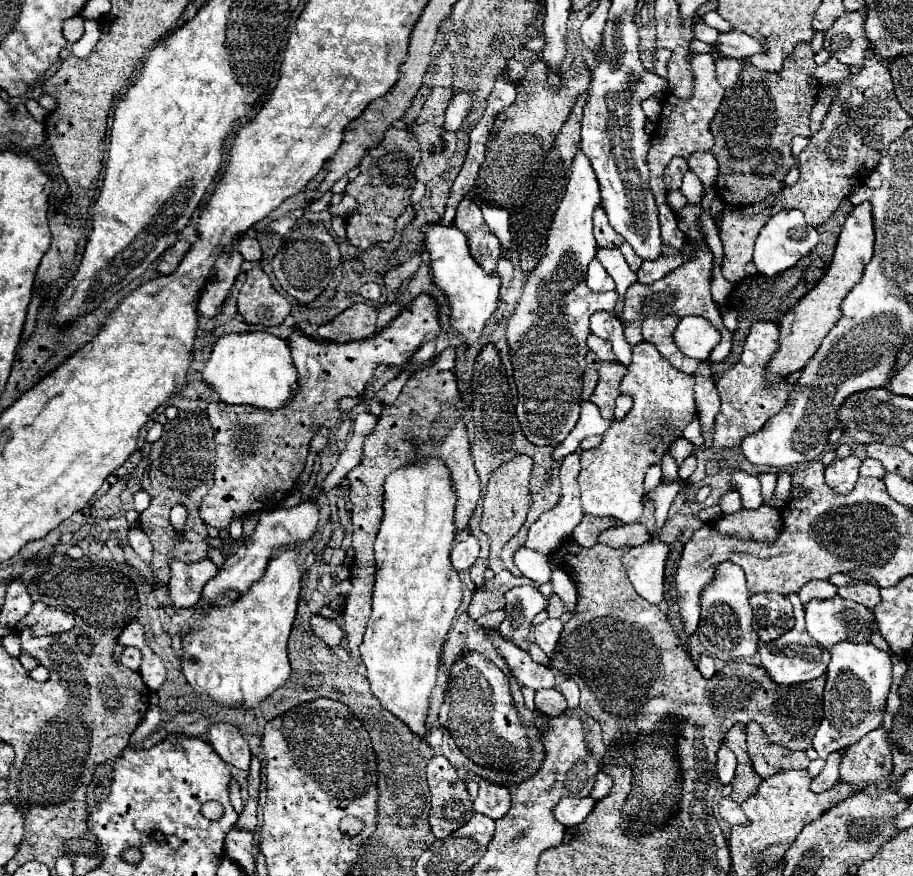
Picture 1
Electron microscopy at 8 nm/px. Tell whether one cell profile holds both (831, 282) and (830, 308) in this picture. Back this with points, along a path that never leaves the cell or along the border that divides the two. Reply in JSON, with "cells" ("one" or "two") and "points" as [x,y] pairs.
{"cells":"one","points":[[829,295]]}

